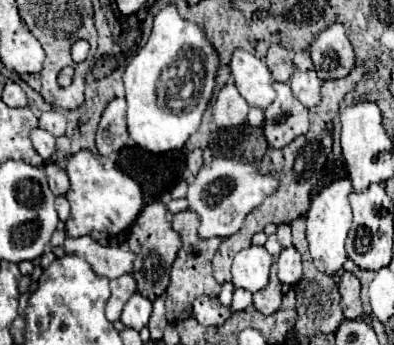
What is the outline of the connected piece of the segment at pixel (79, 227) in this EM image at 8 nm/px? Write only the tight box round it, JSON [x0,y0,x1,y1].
[64,150,144,238]

